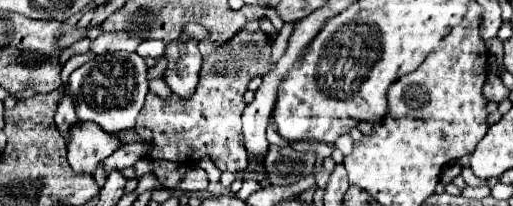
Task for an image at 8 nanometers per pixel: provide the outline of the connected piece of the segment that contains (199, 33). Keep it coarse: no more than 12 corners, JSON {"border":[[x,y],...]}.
{"border":[[198,23],[184,25],[178,47],[184,51],[188,41],[208,39],[208,31]]}

